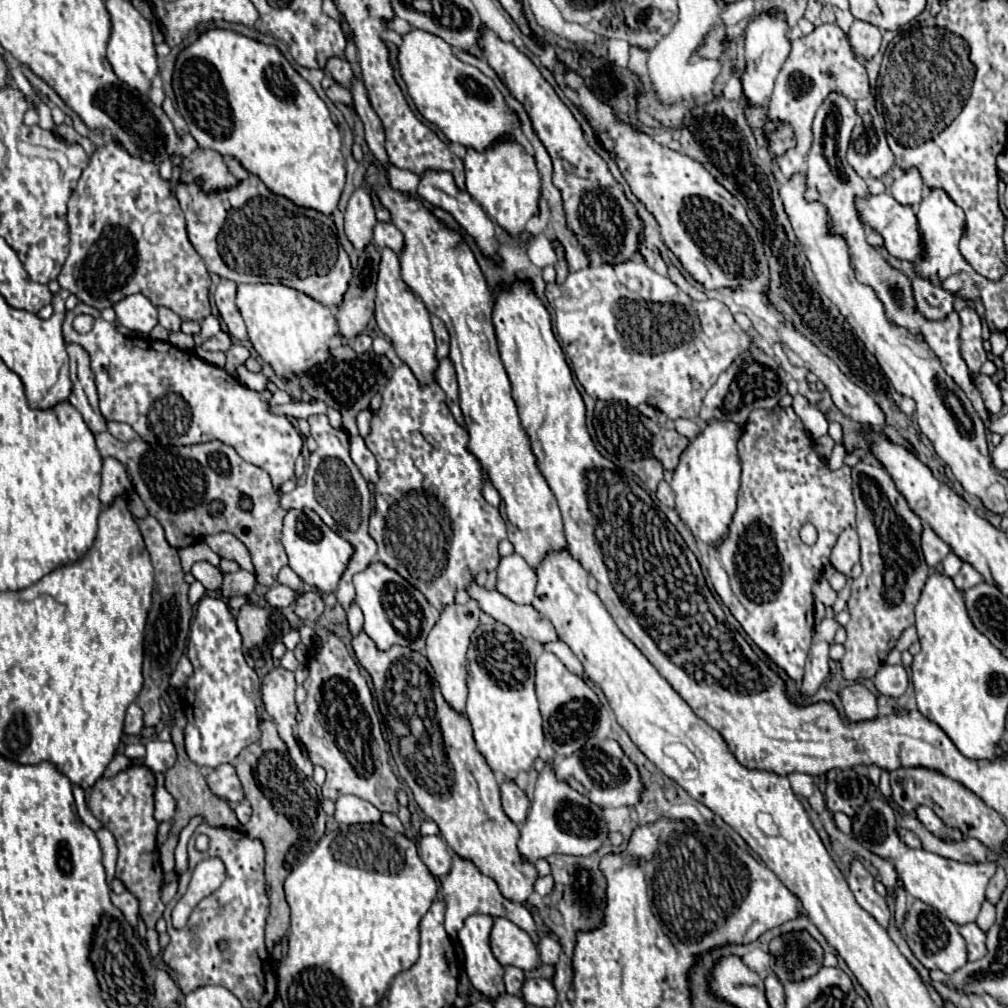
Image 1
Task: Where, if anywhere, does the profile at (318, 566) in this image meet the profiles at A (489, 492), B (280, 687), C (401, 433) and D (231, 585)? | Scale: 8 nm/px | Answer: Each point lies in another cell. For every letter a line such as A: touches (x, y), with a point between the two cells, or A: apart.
A: apart
B: apart
C: apart
D: apart

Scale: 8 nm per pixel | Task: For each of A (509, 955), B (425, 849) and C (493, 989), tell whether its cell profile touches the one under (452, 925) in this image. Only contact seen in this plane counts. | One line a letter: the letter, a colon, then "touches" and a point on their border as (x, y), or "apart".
A: touches (518, 926)
B: touches (450, 867)
C: touches (469, 916)

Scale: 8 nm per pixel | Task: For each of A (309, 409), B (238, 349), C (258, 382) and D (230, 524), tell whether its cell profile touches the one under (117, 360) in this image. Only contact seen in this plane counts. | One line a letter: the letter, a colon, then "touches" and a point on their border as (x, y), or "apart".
A: touches (277, 414)
B: touches (230, 372)
C: touches (248, 386)
D: touches (213, 440)

